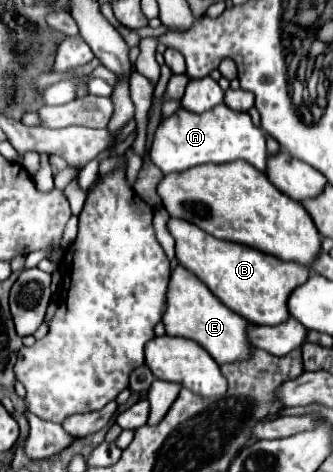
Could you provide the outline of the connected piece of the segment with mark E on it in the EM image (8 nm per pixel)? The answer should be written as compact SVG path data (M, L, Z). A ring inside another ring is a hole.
M176 266L170 284L168 284L168 306L162 318L168 336L180 336L198 342L220 366L230 362L242 362L250 358L252 344L248 340L248 322L246 318L234 314L230 308L222 306L208 286L202 284L194 274L186 272L182 266Z

